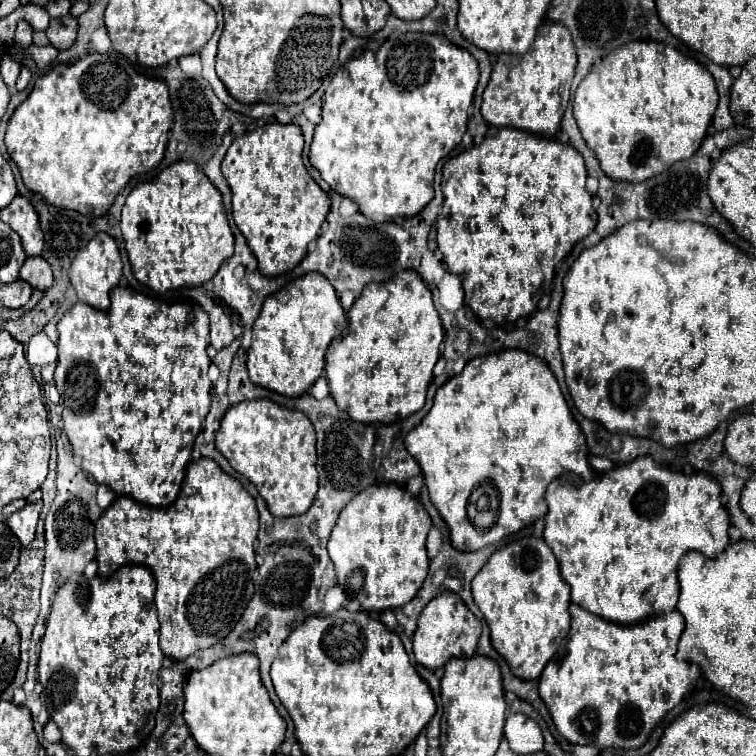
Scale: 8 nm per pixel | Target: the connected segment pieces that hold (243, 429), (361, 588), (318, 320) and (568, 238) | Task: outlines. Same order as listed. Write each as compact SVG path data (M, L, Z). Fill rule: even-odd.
M248 400L224 414L216 432L216 448L230 466L248 478L278 518L304 514L318 492L316 432L302 412L286 410L270 400Z
M376 484L362 490L342 510L328 542L338 586L356 598L366 612L382 612L408 604L428 576L426 536L430 516L422 502L396 484Z
M308 272L266 298L258 320L252 326L252 344L246 366L252 384L264 386L282 396L302 396L324 370L326 348L346 330L346 312L332 284L318 272Z
M500 128L494 136L486 136L480 144L474 144L472 148L460 152L456 158L448 160L444 166L444 178L442 178L442 192L444 192L444 206L442 214L438 216L436 228L438 228L438 250L444 256L444 264L448 266L450 274L456 274L462 280L464 288L464 304L476 312L478 318L482 320L492 320L494 324L512 324L518 318L528 318L532 312L536 312L540 296L550 294L552 278L554 278L554 268L556 264L572 250L572 246L588 236L594 226L594 208L592 208L592 196L586 190L586 166L578 150L570 148L570 144L562 144L558 140L538 136L532 132L522 132L518 128Z

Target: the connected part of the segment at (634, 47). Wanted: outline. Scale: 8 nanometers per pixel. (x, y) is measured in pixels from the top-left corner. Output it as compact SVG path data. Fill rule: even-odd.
M636 40L610 52L582 80L574 94L574 118L606 176L636 184L700 148L718 106L714 88L714 78L696 60L668 44Z

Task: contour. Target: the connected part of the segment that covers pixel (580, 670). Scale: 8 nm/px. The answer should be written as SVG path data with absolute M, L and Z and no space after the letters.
M572 604L570 616L568 652L560 666L546 666L538 680L538 694L560 736L570 744L588 744L598 750L644 746L652 730L694 689L700 676L698 666L678 662L674 656L684 630L682 614L672 610L640 624L620 626Z

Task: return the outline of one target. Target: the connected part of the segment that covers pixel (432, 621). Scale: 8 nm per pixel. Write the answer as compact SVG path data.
M440 592L418 618L418 628L412 640L416 662L428 670L436 670L450 658L470 658L476 654L480 632L482 626L478 618L466 608L466 604L462 604L462 598L454 596L454 592Z

